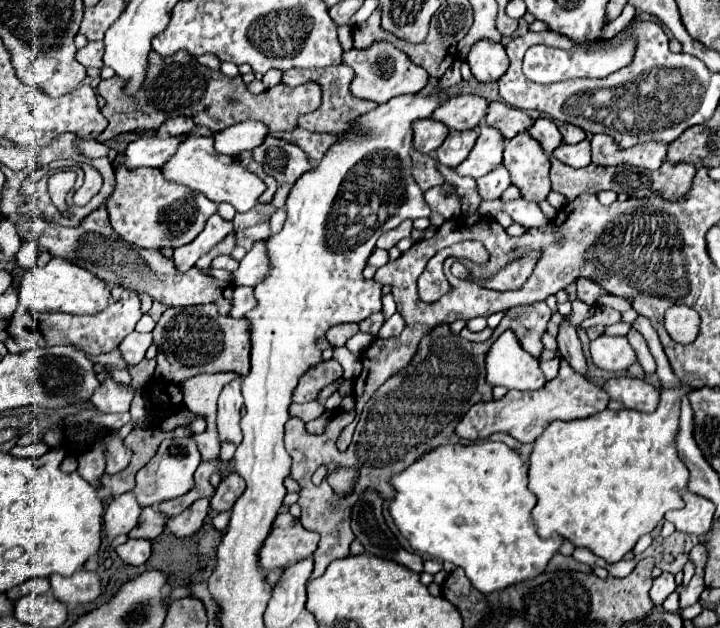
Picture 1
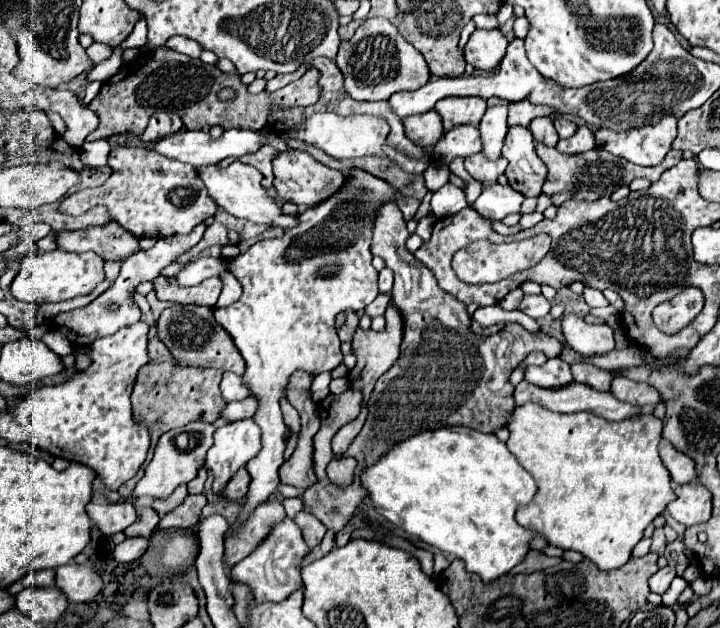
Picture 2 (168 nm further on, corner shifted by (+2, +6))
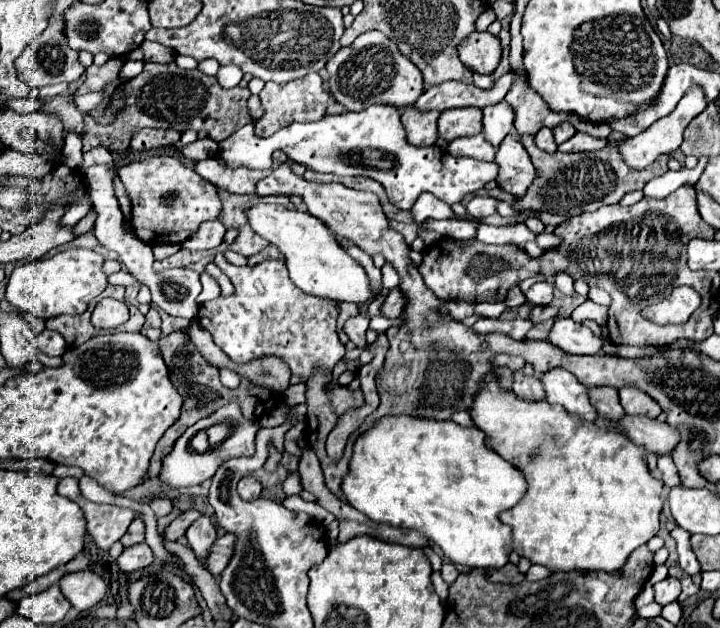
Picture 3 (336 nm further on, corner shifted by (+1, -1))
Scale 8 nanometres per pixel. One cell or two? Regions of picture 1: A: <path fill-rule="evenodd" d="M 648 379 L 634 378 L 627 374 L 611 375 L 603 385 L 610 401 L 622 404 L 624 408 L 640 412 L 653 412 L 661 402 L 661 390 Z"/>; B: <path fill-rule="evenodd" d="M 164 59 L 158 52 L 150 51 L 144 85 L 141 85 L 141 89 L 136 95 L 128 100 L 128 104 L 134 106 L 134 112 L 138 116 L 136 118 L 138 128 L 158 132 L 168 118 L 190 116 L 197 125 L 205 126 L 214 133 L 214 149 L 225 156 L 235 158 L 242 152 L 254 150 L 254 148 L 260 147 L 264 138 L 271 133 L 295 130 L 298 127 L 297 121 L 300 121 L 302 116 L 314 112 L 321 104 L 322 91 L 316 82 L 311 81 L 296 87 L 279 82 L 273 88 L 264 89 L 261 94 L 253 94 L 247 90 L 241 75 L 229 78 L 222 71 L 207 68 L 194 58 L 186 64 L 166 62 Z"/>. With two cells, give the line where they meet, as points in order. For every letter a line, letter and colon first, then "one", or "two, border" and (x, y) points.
A: one
B: two, border (214, 133), (229, 125), (247, 119), (260, 121), (270, 133)

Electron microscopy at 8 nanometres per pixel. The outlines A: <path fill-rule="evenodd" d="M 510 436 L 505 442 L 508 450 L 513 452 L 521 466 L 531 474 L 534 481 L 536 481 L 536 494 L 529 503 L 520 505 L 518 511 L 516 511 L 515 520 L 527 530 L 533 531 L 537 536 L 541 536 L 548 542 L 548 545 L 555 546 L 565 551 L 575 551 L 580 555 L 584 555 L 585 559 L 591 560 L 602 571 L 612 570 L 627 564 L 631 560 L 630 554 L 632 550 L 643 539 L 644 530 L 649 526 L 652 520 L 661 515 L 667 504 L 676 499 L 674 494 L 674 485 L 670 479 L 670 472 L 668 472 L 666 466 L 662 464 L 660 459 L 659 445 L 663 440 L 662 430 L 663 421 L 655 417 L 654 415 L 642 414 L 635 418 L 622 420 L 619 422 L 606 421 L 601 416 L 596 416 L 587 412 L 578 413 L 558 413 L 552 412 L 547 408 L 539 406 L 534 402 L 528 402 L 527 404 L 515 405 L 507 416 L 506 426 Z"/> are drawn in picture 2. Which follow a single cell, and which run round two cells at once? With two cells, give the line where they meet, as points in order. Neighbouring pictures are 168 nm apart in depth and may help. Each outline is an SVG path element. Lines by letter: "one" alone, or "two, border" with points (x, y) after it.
A: one

